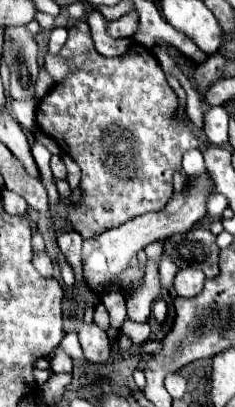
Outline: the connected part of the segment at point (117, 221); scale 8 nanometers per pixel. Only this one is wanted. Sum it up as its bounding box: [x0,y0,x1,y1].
[35,19,199,239]

